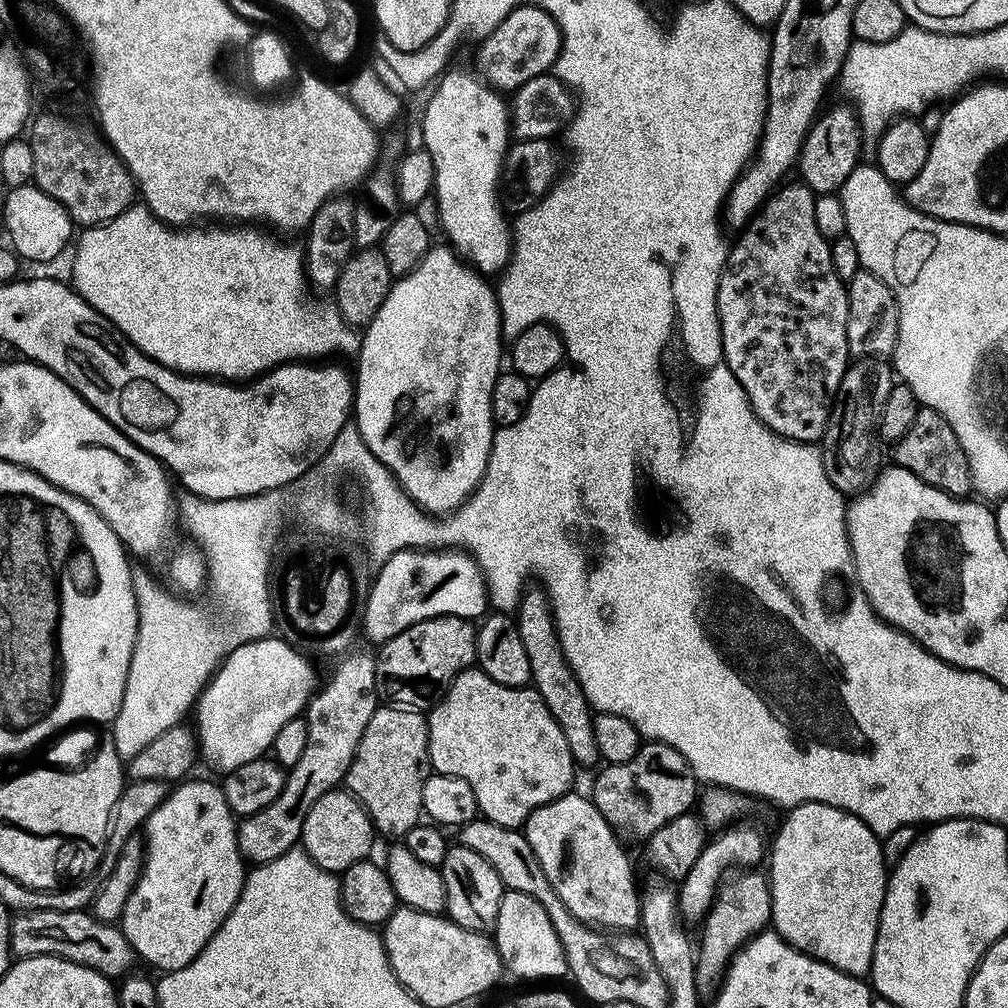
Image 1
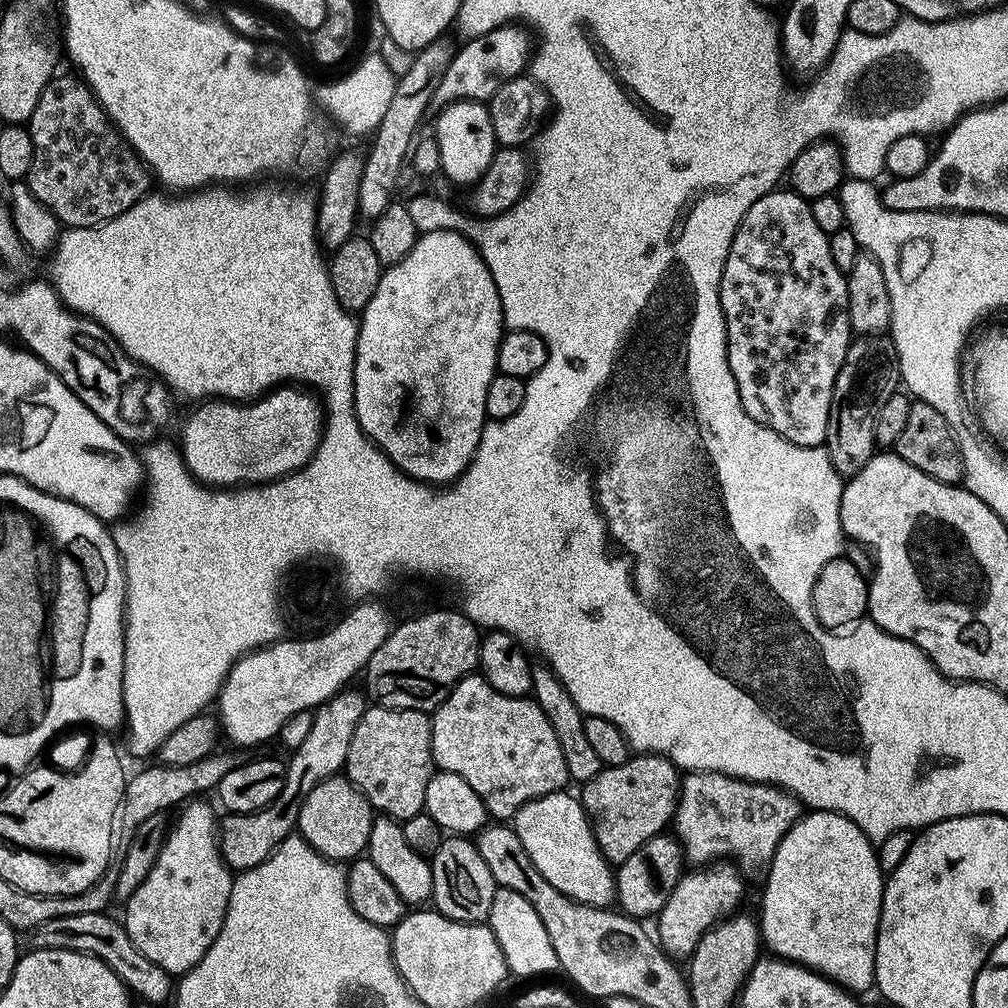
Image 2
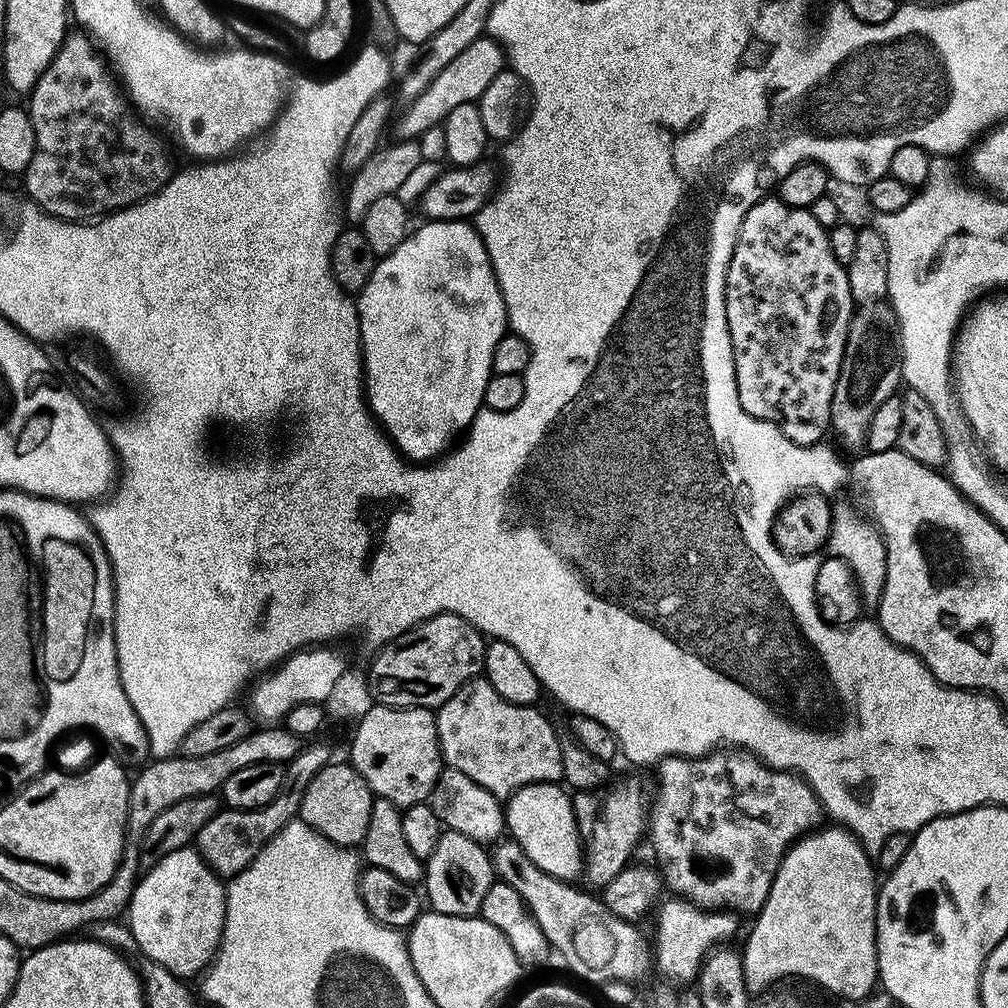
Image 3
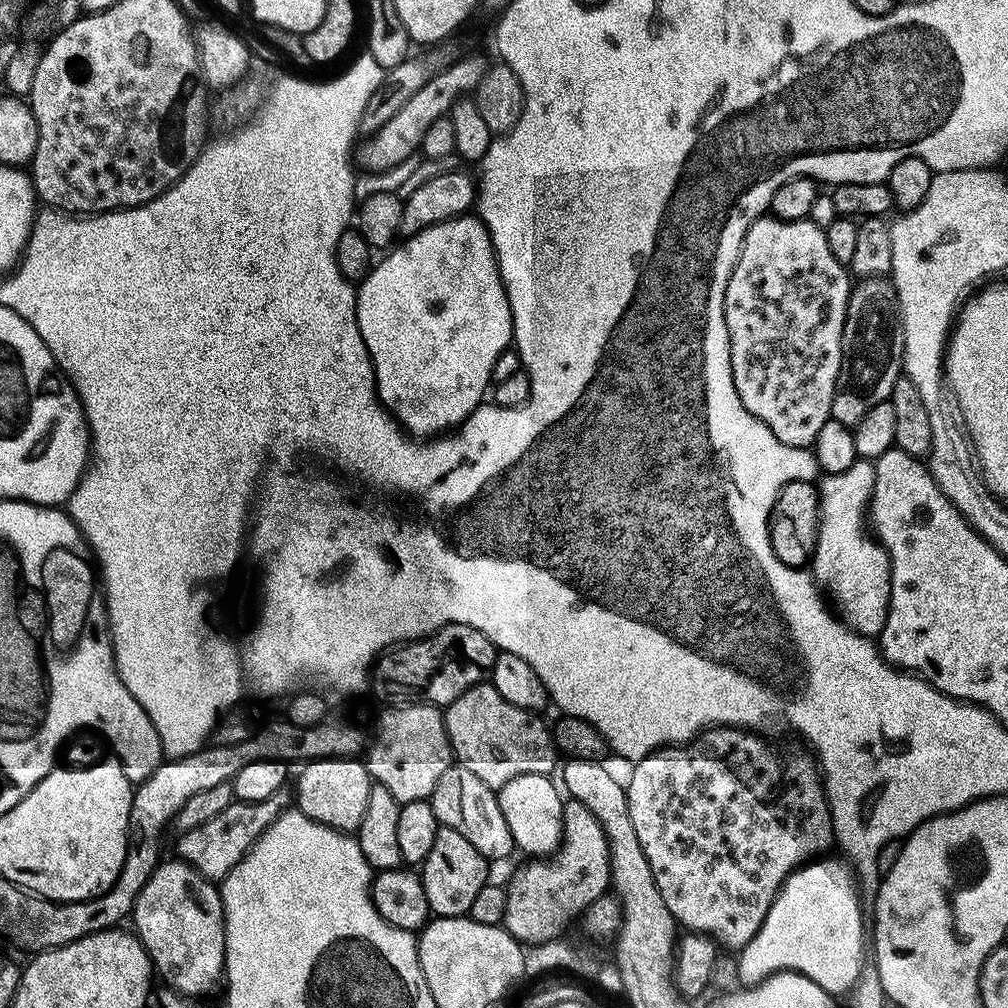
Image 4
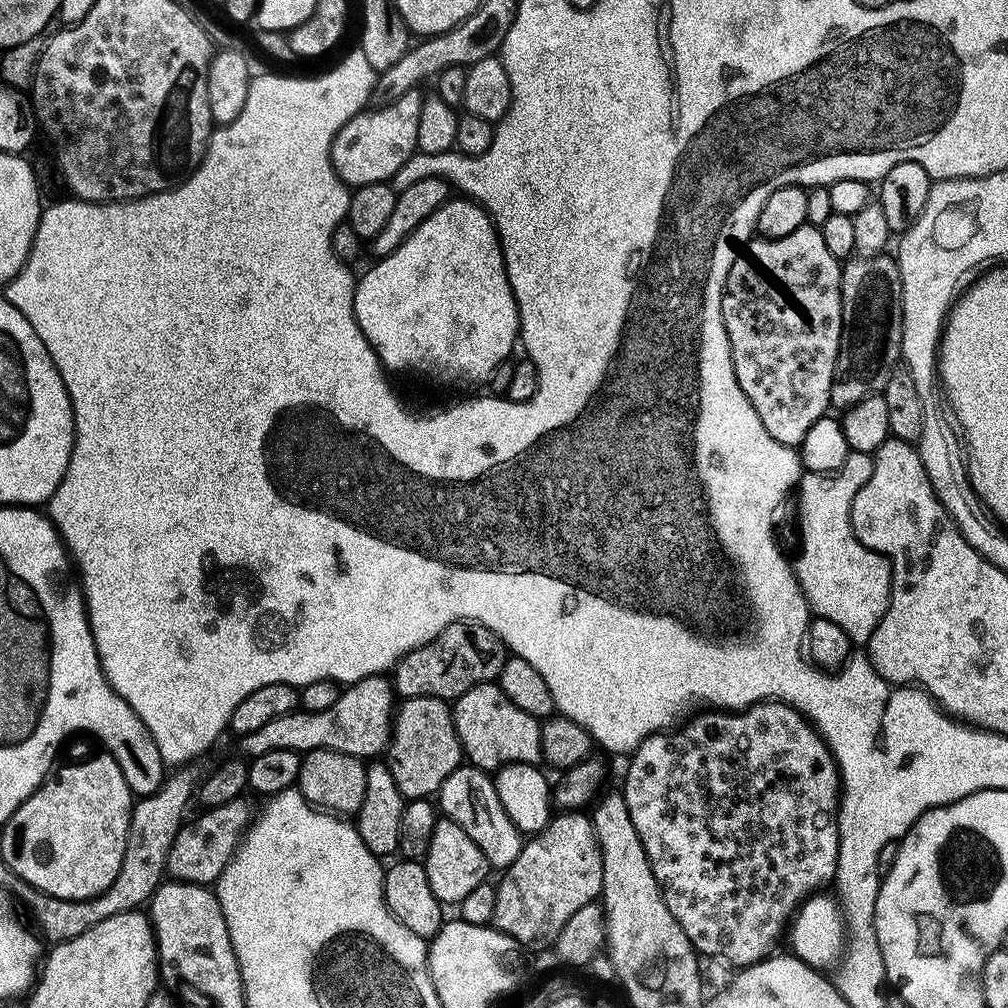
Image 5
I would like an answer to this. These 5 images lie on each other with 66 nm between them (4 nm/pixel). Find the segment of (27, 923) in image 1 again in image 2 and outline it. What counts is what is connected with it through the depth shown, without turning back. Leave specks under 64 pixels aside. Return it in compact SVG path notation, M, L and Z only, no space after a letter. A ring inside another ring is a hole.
M107 911L90 914L70 914L66 918L50 918L50 922L42 922L42 926L31 929L30 942L32 948L53 948L54 950L78 950L106 962L114 974L118 974L121 982L128 987L133 997L141 996L150 1004L164 1004L173 999L173 973L162 970L158 962L150 962L124 929L123 923Z

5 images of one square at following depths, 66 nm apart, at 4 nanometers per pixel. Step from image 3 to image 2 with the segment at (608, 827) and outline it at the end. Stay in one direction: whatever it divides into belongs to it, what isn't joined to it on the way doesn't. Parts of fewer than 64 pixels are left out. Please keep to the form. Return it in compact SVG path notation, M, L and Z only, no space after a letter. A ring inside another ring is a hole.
M646 752L629 755L626 762L622 762L616 767L603 767L598 775L581 785L582 792L579 792L578 799L584 805L584 813L594 825L596 841L600 843L600 849L609 862L619 866L652 836L661 835L667 829L664 828L667 824L669 827L673 823L676 804L680 800L681 779L681 769L677 768L672 761L664 756L658 756L654 752ZM628 800L640 800L636 804L636 812Z

